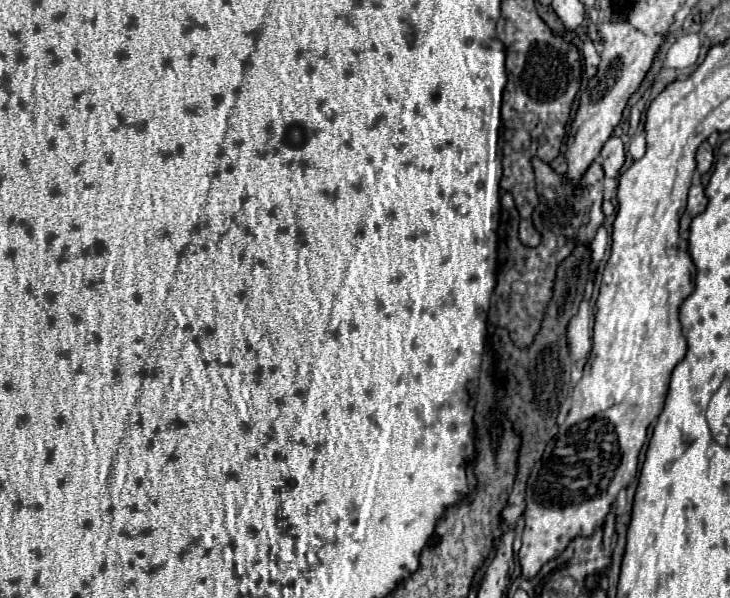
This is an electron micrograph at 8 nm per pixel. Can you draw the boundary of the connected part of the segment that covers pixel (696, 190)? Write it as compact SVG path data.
M695 183L691 189L689 189L689 203L687 203L687 209L681 217L681 237L687 239L689 237L689 225L693 221L693 217L701 215L707 207L707 195L705 195L705 187L701 183Z

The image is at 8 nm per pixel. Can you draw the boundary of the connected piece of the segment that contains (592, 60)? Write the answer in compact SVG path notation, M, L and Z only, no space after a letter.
M591 41L585 43L583 47L583 57L585 57L585 73L587 73L587 79L591 79L597 71L597 65L599 65L599 53L595 49L595 45Z

